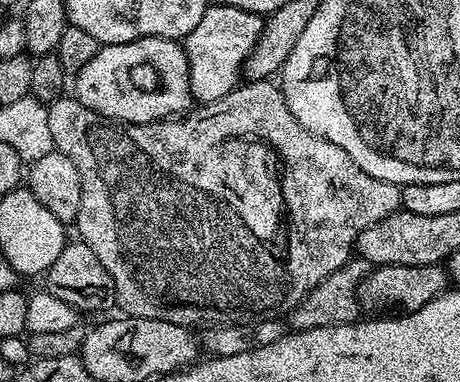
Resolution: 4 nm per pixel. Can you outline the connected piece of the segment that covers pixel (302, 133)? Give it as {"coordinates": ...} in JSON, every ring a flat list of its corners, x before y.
{"coordinates":[[271,79,248,80,212,104,193,107,179,118,155,120,149,124,122,124,119,120,108,120,82,106,80,100,68,94,52,101,47,107,55,151,66,154,66,158,78,166,78,176,82,178,82,206,78,206,75,231,80,231,79,239,94,250,98,262,102,262,110,278,114,278,116,303,119,311,126,316,154,318,185,326,247,326,263,320,287,317,308,297,310,290,318,286,318,282,353,259,356,239,362,230,401,211,401,185,366,174,366,170,362,170,362,166,358,166,358,162,354,162,354,158,350,158,342,146,334,146,334,142,306,130,306,126,302,126,302,122,290,114,290,106,286,106,284,91,280,89,279,83]]}

